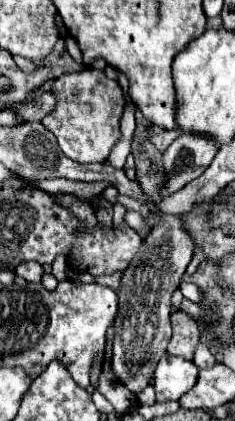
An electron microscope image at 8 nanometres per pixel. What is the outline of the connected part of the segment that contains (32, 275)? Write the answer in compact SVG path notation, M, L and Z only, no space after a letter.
M24 262L16 268L16 274L22 276L26 282L40 282L42 280L42 274L44 274L44 268L38 264L38 262Z

